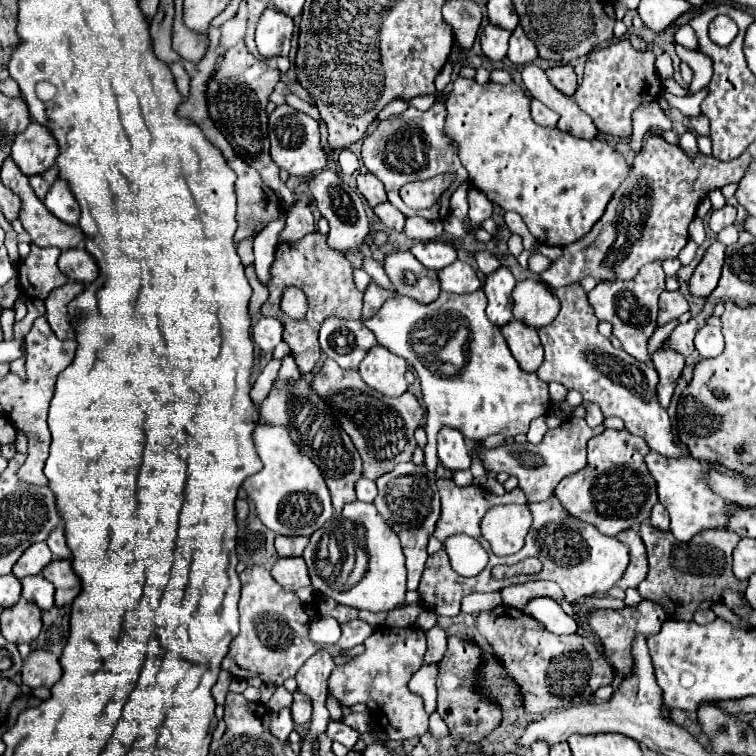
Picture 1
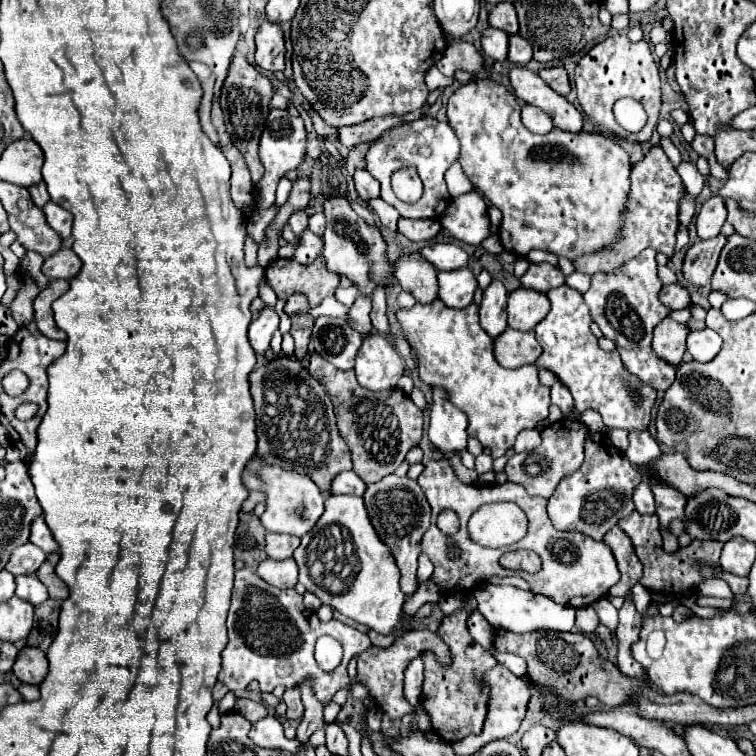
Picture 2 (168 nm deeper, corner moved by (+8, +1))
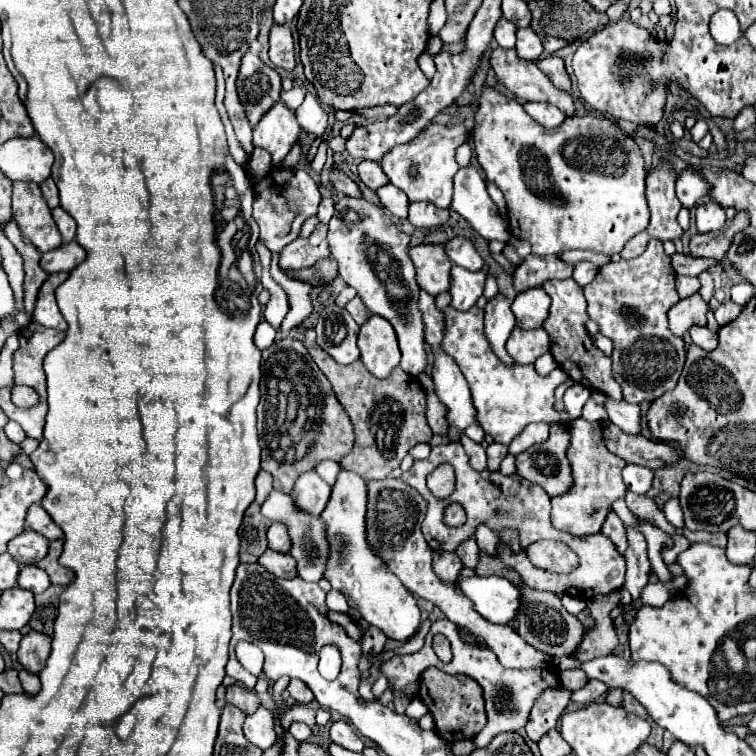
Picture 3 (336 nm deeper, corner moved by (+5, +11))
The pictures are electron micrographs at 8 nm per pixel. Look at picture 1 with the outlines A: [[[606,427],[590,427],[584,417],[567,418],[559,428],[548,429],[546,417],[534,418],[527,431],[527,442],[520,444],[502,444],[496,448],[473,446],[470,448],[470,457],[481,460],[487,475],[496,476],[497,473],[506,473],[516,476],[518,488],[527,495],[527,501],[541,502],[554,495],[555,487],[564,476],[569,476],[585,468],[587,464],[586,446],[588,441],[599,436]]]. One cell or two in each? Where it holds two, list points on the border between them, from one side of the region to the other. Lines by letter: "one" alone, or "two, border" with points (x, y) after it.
A: two, border (548, 429), (538, 443), (527, 441)

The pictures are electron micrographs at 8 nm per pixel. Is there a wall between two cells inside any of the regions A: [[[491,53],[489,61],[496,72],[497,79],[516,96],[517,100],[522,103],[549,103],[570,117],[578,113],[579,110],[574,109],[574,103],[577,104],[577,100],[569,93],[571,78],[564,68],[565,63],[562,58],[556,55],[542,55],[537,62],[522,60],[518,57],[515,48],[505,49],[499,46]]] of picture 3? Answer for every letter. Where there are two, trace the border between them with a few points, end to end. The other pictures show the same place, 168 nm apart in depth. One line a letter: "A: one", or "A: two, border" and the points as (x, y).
A: two, border (537, 62), (537, 66), (554, 85), (568, 92)

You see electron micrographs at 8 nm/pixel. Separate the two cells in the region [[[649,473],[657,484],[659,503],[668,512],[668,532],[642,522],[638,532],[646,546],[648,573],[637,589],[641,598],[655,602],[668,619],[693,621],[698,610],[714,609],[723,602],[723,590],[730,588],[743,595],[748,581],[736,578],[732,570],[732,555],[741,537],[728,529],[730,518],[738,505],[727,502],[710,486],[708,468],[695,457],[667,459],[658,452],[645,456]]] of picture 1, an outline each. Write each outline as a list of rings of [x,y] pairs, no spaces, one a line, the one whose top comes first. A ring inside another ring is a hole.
[[[649,452],[645,456],[649,473],[654,476],[657,484],[659,503],[668,512],[670,519],[669,531],[679,542],[689,542],[693,536],[709,529],[728,529],[730,518],[738,505],[727,502],[710,486],[708,468],[695,457],[688,459],[667,459],[658,452]]]
[[[650,521],[642,522],[638,532],[646,546],[648,573],[637,589],[641,598],[655,602],[668,619],[693,621],[698,610],[714,609],[723,602],[723,590],[730,588],[743,595],[748,581],[736,578],[732,570],[732,555],[741,537],[729,529],[709,529],[689,542],[679,542],[672,532],[661,532]]]

